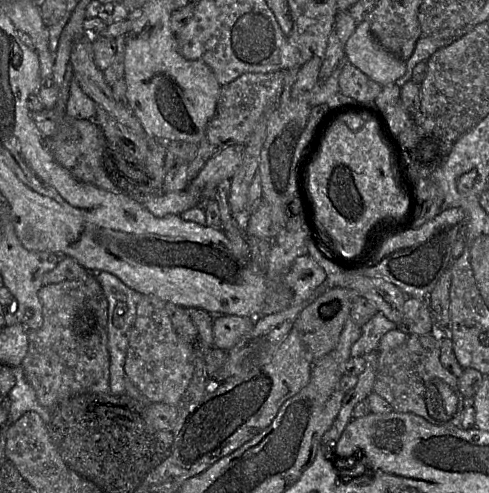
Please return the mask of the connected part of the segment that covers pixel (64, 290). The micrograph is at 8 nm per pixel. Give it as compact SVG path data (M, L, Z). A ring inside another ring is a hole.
M90 273L84 280L78 281L64 281L59 284L52 284L43 286L39 291L39 299L42 305L43 324L41 328L37 330L28 331L29 337L29 349L21 364L24 369L25 377L29 384L33 387L38 402L49 409L53 409L60 401L69 398L71 396L80 394L98 394L98 393L110 393L110 355L108 351L108 300L96 279L94 273Z

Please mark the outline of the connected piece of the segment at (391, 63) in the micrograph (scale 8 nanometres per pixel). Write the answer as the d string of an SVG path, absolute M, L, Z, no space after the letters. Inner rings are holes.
M368 21L357 24L345 45L345 54L348 62L382 86L395 83L406 73L406 61L380 45Z

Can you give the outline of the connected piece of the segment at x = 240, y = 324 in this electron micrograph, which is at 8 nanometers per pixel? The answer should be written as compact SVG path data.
M213 315L214 346L228 351L248 333L254 325L254 319L236 315Z

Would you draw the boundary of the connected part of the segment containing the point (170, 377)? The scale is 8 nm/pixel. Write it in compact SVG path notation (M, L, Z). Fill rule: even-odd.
M144 295L137 307L134 326L129 334L125 374L149 401L177 406L193 374L196 347L181 340L173 329L166 302Z

